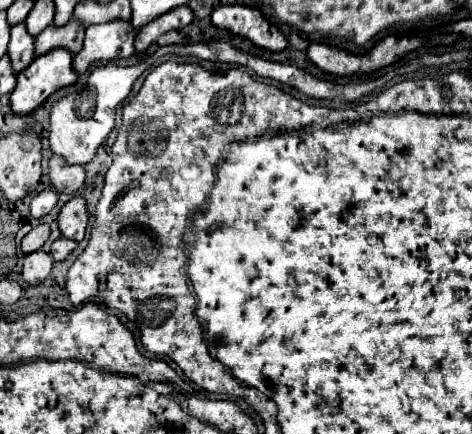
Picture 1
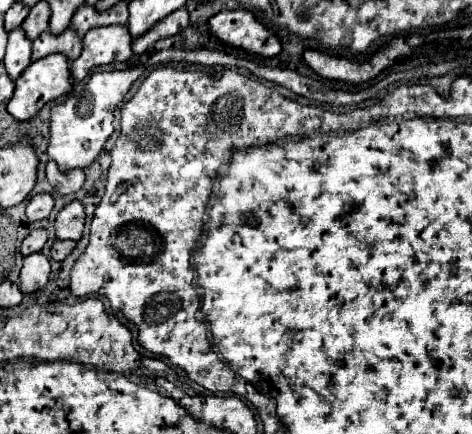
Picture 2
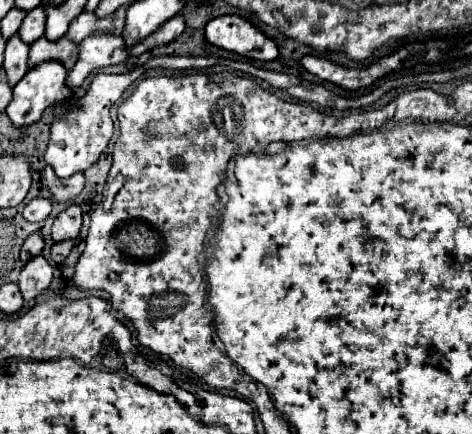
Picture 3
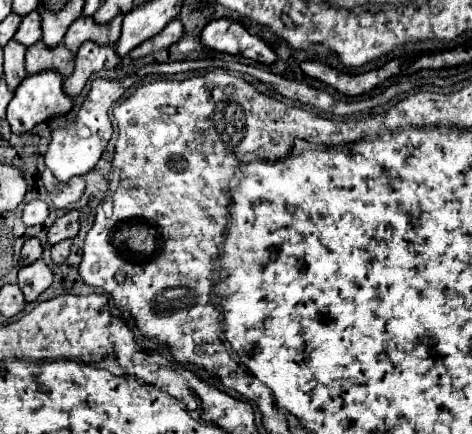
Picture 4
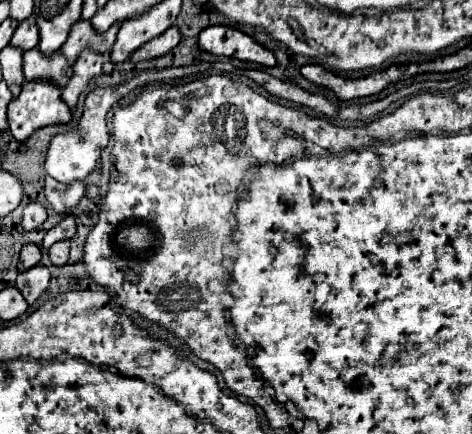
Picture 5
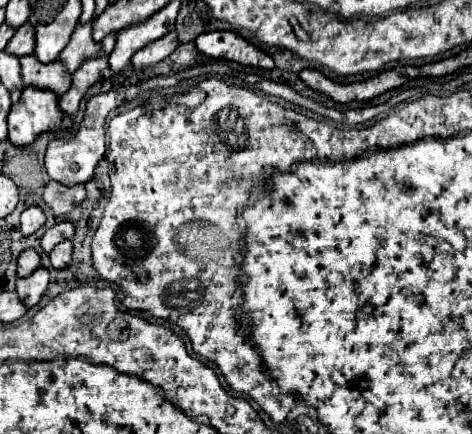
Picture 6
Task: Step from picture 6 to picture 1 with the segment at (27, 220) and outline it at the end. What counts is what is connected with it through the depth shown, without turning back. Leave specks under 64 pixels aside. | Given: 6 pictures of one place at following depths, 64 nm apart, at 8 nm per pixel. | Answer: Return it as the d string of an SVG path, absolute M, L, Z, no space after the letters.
M46 186L46 188L32 200L32 204L30 204L32 216L34 216L34 218L46 216L46 214L56 206L56 202L58 202L58 192L56 192L52 186Z

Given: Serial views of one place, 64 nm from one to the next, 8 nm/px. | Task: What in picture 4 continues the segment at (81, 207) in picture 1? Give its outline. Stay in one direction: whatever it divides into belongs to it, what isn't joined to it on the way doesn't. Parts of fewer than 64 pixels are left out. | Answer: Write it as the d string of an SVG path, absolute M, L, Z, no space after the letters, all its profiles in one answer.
M68 210L64 216L60 216L48 230L48 242L58 244L62 240L74 238L80 230L80 212L78 210Z

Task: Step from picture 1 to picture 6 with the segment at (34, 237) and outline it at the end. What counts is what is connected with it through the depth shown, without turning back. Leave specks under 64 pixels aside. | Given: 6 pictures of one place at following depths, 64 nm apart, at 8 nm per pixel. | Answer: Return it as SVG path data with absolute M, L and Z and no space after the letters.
M28 248L28 250L24 250L24 252L20 254L20 258L18 258L18 276L20 276L20 278L26 278L26 276L28 276L30 272L34 272L38 266L40 266L40 256L38 256L38 252L32 250L32 248Z

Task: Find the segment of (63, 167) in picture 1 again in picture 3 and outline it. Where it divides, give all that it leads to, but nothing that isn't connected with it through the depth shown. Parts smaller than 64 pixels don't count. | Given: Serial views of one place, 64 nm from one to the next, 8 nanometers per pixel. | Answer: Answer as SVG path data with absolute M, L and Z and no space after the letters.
M46 166L44 172L46 172L48 188L50 188L50 192L54 194L54 198L56 198L58 202L76 198L76 196L82 192L82 188L84 188L84 174L82 174L82 172L76 172L76 176L70 176L68 180L60 180L60 178L54 174L52 166Z

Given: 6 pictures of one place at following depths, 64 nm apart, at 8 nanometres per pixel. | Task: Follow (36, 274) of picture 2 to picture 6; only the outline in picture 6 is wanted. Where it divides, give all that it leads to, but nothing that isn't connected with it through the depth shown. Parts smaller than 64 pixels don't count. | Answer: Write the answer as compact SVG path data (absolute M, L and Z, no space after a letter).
M44 266L36 268L36 272L32 272L28 278L16 280L16 292L28 308L36 306L40 302L46 288L48 288L48 270Z

